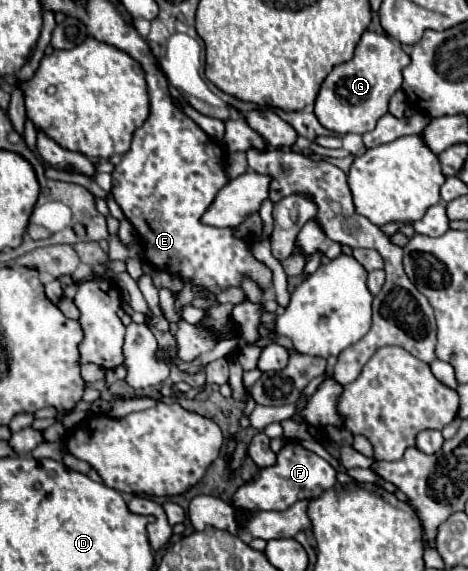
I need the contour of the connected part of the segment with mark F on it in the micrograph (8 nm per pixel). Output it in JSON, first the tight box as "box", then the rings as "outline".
{"box":[233,440,335,514],"outline":[[[287,440],[283,450],[277,454],[277,464],[263,468],[261,476],[243,484],[233,498],[233,506],[239,514],[255,512],[255,510],[287,510],[299,500],[311,500],[321,496],[325,490],[335,486],[335,468],[329,466],[317,454],[305,450],[297,440]]]}

